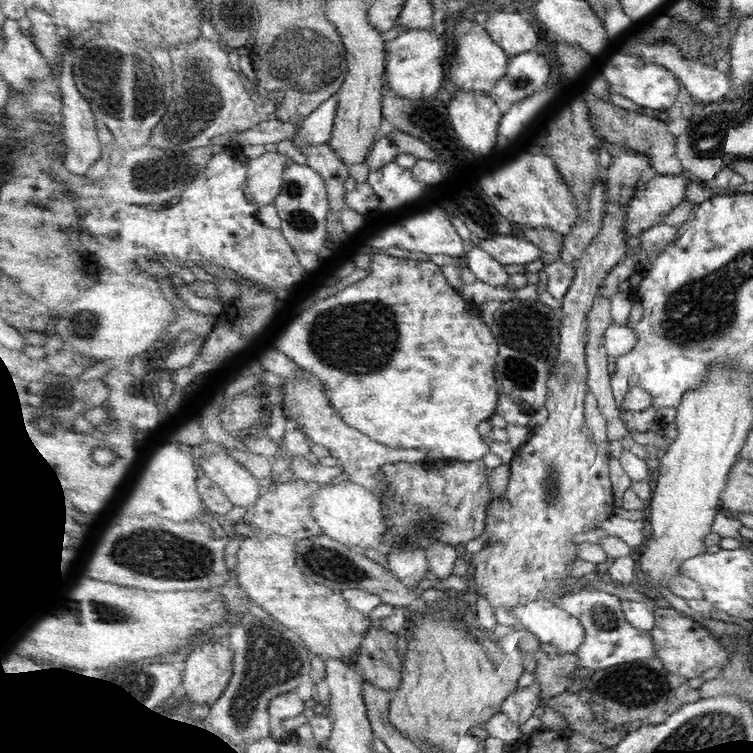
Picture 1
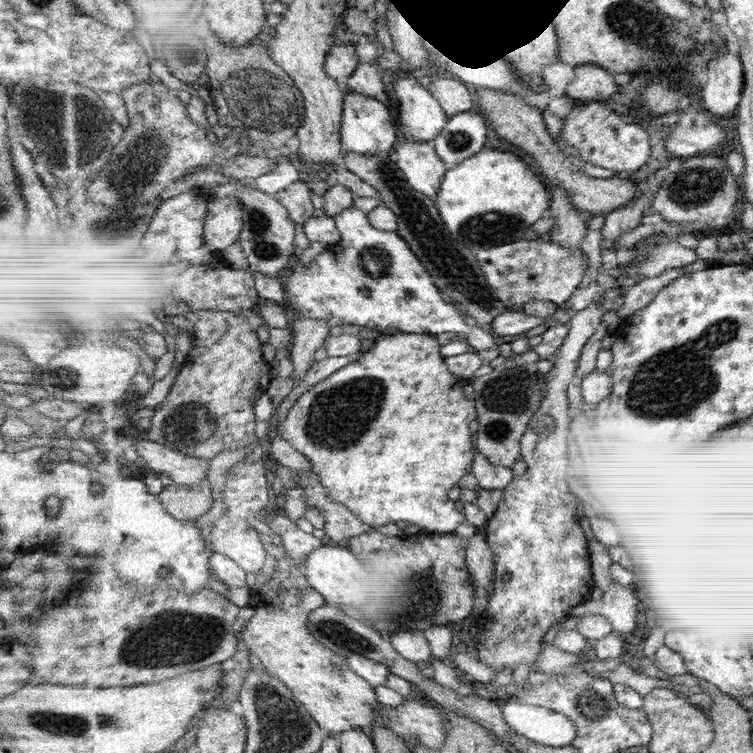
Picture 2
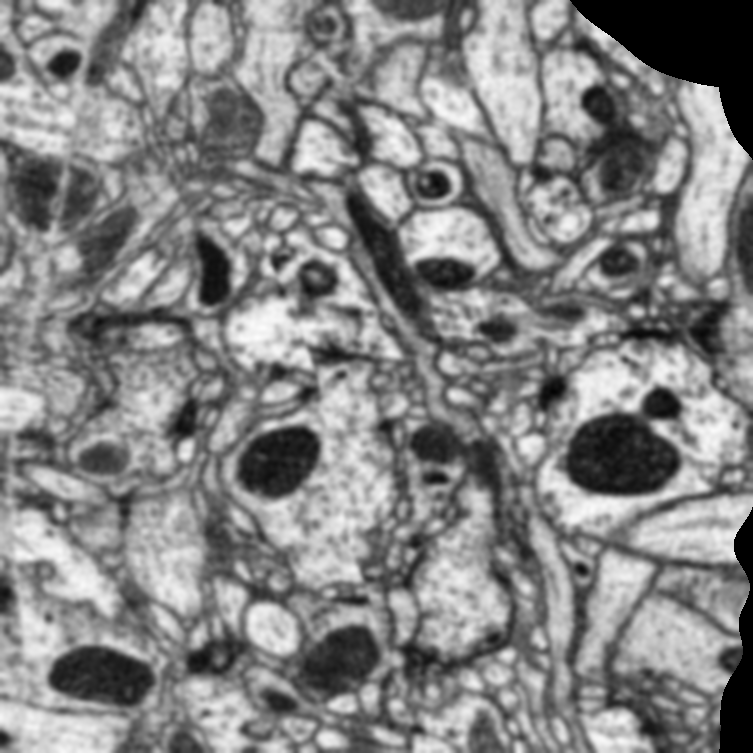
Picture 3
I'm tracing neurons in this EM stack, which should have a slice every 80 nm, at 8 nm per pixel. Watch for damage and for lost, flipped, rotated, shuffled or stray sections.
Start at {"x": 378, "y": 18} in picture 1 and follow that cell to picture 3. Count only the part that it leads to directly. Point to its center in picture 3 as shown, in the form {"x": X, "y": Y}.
{"x": 306, "y": 83}

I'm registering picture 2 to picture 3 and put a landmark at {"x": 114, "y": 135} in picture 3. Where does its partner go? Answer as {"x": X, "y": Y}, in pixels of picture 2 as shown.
{"x": 114, "y": 70}

